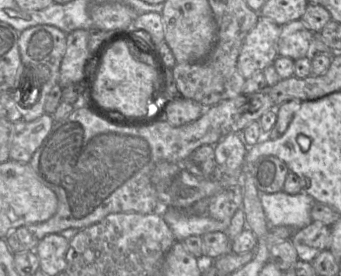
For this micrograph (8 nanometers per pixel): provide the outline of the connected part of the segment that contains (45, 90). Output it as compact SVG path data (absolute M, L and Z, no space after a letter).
M36 25L20 32L18 45L21 61L24 64L25 70L27 70L27 66L29 66L29 69L32 66L35 71L32 81L36 84L39 83L39 86L41 85L34 101L32 104L28 105L28 107L31 108L20 108L22 120L25 122L31 122L45 114L44 107L47 96L51 89L58 84L60 66L67 47L67 34L55 26Z

